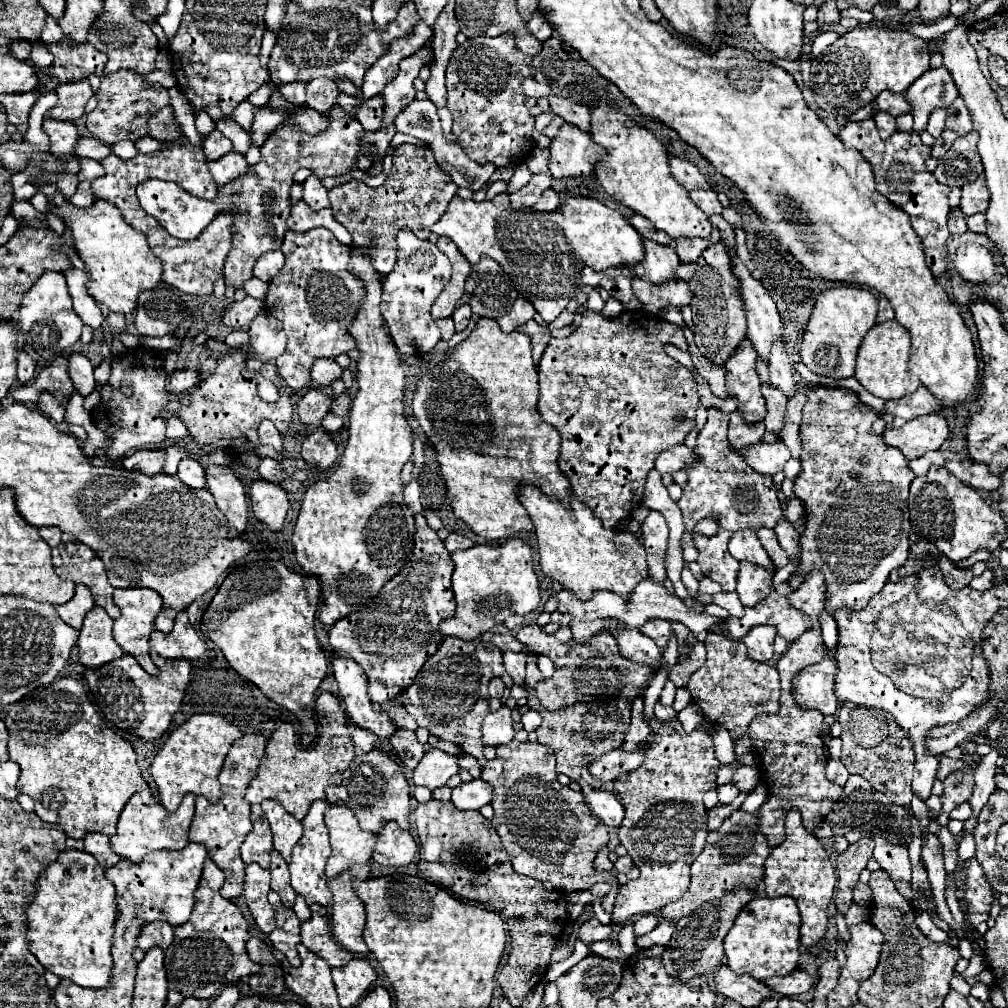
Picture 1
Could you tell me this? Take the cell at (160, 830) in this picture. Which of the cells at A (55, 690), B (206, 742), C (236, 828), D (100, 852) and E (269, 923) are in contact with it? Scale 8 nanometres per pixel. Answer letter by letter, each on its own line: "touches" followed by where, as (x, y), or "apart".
A: touches (121, 813)
B: touches (179, 803)
C: touches (191, 819)
D: touches (111, 848)
E: apart

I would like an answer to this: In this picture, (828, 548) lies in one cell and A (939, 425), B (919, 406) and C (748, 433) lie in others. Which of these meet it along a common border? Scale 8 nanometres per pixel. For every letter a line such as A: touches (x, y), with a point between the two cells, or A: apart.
A: touches (893, 446)
B: touches (885, 418)
C: apart

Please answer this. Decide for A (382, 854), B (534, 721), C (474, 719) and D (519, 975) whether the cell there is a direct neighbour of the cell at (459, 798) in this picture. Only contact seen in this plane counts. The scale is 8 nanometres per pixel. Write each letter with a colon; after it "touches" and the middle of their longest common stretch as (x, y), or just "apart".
A: apart
B: apart
C: apart
D: touches (461, 809)

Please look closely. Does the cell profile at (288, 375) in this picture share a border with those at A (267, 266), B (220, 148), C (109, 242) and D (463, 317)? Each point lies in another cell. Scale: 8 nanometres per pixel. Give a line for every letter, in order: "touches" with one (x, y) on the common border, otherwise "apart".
A: touches (281, 267)
B: apart
C: apart
D: apart

